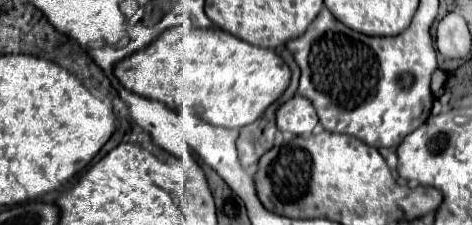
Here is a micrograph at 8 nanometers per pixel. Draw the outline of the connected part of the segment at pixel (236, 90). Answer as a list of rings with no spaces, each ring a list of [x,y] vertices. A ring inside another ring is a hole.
[[[214,24],[213,27],[204,29],[195,27],[185,29],[185,25],[178,25],[159,35],[159,39],[151,43],[151,47],[137,51],[135,55],[117,63],[115,77],[123,83],[125,89],[141,97],[161,101],[163,105],[173,109],[191,111],[211,125],[241,129],[257,121],[265,113],[265,109],[283,95],[283,91],[289,87],[291,81],[291,69],[273,49],[255,47]]]

